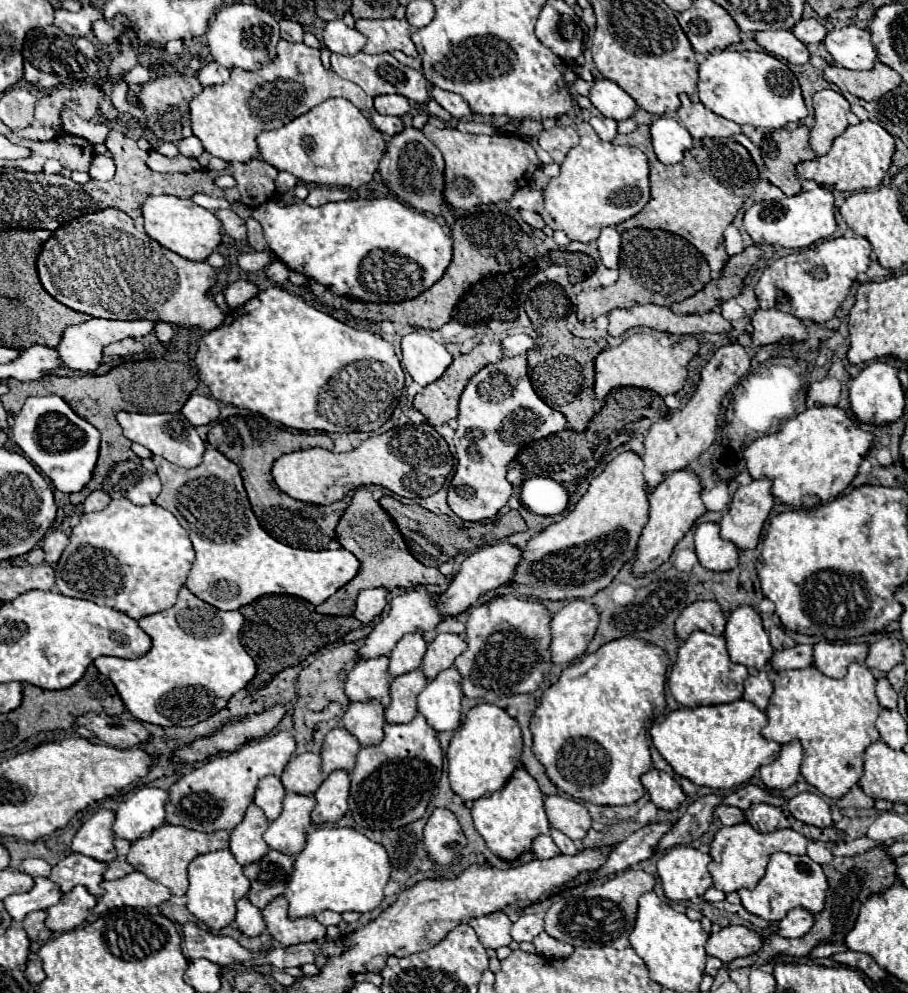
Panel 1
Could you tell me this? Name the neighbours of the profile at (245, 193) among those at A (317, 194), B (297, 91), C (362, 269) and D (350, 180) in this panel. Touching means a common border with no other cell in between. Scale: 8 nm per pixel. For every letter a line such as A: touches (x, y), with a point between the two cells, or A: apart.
A: apart
B: touches (245, 162)
C: touches (262, 203)
D: touches (268, 163)

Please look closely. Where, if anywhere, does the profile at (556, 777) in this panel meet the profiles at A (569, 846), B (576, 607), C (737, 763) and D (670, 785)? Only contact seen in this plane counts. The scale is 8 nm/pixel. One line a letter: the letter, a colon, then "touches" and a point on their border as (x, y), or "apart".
A: apart
B: touches (576, 659)
C: touches (652, 724)
D: touches (642, 782)

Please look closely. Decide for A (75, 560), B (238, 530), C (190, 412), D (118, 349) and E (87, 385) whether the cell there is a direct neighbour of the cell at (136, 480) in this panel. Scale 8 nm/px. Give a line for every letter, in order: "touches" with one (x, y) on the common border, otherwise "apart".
A: touches (132, 502)
B: touches (161, 485)
C: apart
D: apart
E: touches (117, 463)

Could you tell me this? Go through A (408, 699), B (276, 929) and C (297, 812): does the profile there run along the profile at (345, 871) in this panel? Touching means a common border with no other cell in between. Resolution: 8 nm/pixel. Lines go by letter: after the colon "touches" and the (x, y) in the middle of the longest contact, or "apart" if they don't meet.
A: apart
B: touches (288, 910)
C: touches (306, 840)

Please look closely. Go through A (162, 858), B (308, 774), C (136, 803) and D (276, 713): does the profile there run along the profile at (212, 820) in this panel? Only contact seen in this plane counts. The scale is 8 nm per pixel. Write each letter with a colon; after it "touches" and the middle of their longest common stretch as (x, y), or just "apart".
A: touches (197, 829)
B: touches (286, 764)
C: touches (166, 805)
D: touches (247, 741)

